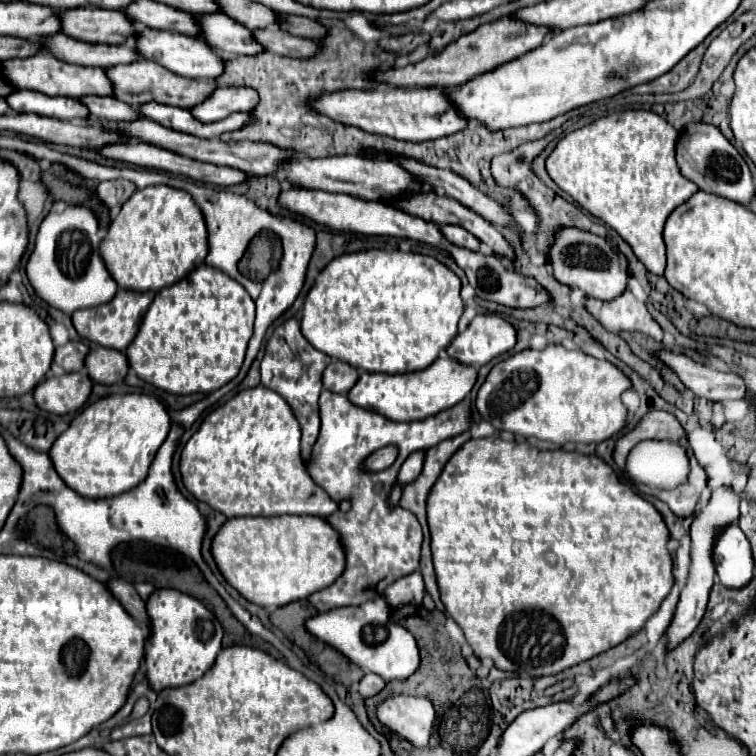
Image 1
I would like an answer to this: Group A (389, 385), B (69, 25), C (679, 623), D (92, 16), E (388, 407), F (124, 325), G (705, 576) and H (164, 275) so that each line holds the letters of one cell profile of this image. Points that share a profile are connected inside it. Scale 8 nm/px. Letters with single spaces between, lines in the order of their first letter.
A E
B D
C G
F
H

